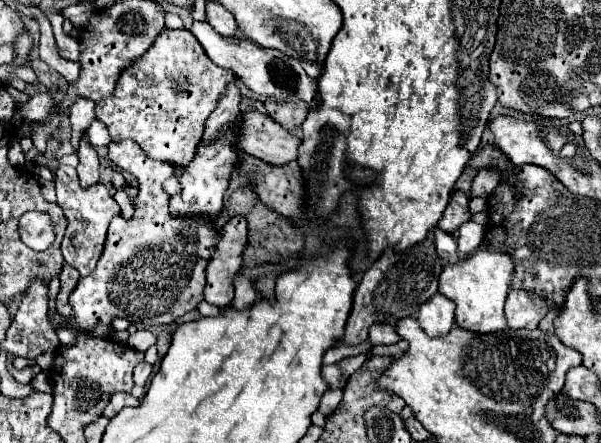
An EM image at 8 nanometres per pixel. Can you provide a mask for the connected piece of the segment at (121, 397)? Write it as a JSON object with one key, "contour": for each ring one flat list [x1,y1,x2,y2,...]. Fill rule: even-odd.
{"contour":[[117,392,117,394,113,394,111,396,111,400,109,400,109,404,107,404,107,408,105,408,105,416,107,418,113,418,121,408,125,408,125,406,139,406,139,400,137,398,133,398,131,394,121,394,121,392]]}

